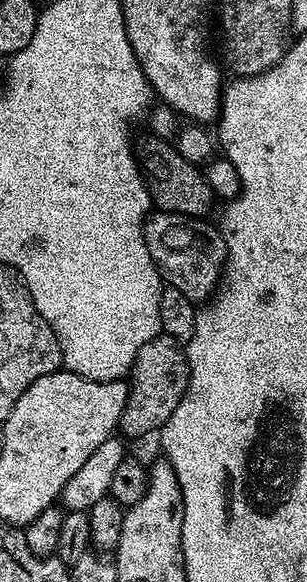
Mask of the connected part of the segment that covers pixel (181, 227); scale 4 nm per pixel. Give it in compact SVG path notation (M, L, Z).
M155 211L146 217L144 242L163 281L180 290L184 298L206 302L213 297L228 264L228 240L209 224L209 219L181 216L175 212Z

